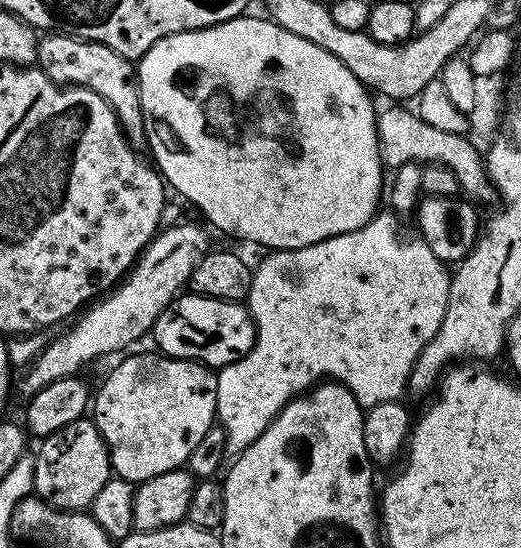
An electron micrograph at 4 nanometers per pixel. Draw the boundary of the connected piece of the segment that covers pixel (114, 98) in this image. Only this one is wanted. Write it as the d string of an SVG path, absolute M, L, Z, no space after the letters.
M50 32L37 42L36 64L56 85L81 85L84 89L95 91L95 95L103 98L115 111L126 141L137 147L146 144L145 116L137 90L137 70L130 58L119 55L119 51L111 51L111 47L103 43L83 41L67 33Z

